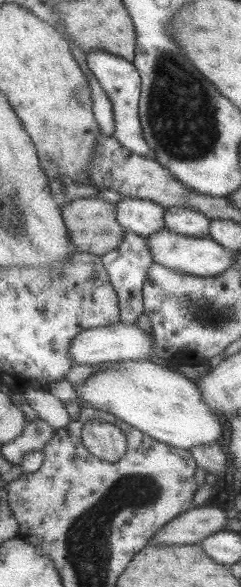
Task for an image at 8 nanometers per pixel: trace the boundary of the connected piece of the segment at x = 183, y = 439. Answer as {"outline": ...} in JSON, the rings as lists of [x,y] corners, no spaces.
{"outline":[[[148,360],[122,361],[110,364],[107,369],[94,368],[84,383],[74,387],[74,392],[80,404],[106,411],[160,443],[187,450],[192,446],[208,442],[220,443],[221,433],[225,427],[223,421],[214,416],[214,413],[210,414],[209,407],[200,398],[197,385],[190,380],[180,372],[167,369],[166,366],[155,365]]]}

